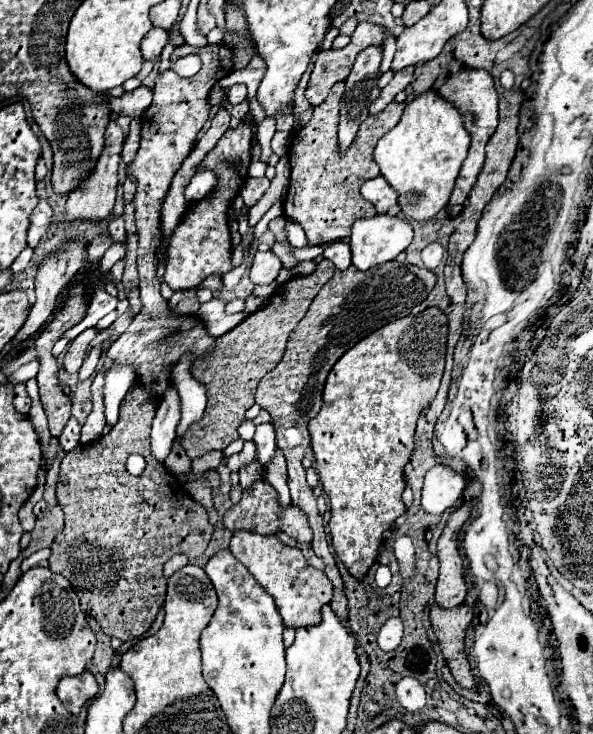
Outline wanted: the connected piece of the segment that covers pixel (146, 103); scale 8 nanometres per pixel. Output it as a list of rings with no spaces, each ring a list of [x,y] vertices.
[[[146,86],[136,88],[134,92],[128,92],[120,98],[108,98],[110,104],[110,112],[114,112],[116,116],[130,116],[130,118],[140,118],[152,104],[152,90]]]

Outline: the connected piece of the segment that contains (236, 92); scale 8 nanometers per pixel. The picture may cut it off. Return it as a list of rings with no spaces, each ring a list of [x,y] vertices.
[[[236,84],[228,90],[228,102],[230,104],[240,104],[246,100],[246,86],[244,84]]]

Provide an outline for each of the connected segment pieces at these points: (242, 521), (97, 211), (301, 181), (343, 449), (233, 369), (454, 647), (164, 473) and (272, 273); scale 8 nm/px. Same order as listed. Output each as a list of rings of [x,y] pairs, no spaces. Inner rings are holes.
[[[264,478],[254,482],[250,488],[246,488],[242,492],[242,500],[236,506],[232,506],[230,510],[226,510],[224,528],[230,530],[230,532],[238,532],[238,530],[258,532],[262,536],[270,536],[270,534],[276,534],[276,532],[286,532],[288,536],[292,536],[298,542],[312,542],[312,530],[310,530],[306,514],[292,504],[288,508],[280,508],[278,492]]]
[[[112,120],[106,128],[106,144],[104,144],[104,150],[100,154],[100,160],[96,162],[94,170],[90,172],[92,176],[88,176],[88,180],[84,180],[80,186],[76,186],[72,190],[72,194],[68,196],[66,212],[64,212],[66,222],[72,222],[72,220],[106,220],[110,216],[110,210],[112,210],[114,200],[116,200],[118,166],[120,166],[120,152],[122,152],[124,140],[126,140],[126,136],[122,132],[122,128]]]
[[[344,82],[332,86],[326,102],[314,108],[312,120],[294,132],[294,140],[288,152],[292,178],[290,190],[284,200],[284,212],[288,218],[296,220],[308,238],[308,246],[330,244],[336,240],[344,240],[350,236],[350,228],[360,218],[372,218],[376,210],[360,196],[362,182],[380,176],[380,168],[374,164],[372,152],[376,142],[398,124],[404,106],[392,102],[384,112],[370,116],[362,122],[360,132],[352,144],[352,148],[344,156],[336,156],[336,128],[338,128],[338,106],[344,94]]]
[[[428,308],[418,316],[406,316],[386,324],[352,346],[332,368],[324,386],[324,404],[316,420],[308,424],[312,436],[314,466],[322,488],[330,498],[330,534],[336,556],[358,580],[376,562],[384,532],[392,530],[398,516],[406,512],[402,502],[404,466],[414,450],[414,430],[420,412],[436,398],[446,362],[448,320],[438,308]]]
[[[322,260],[314,274],[310,276],[296,276],[290,282],[282,284],[268,300],[264,308],[250,314],[242,324],[234,330],[226,332],[224,336],[216,338],[216,344],[202,360],[196,360],[192,366],[192,376],[206,386],[208,404],[204,416],[190,424],[186,434],[182,436],[180,444],[184,452],[194,460],[204,456],[212,450],[224,450],[230,442],[238,440],[238,426],[244,422],[246,410],[254,404],[254,392],[258,382],[264,374],[274,370],[284,356],[286,342],[290,332],[308,312],[308,306],[316,298],[318,290],[326,284],[328,278],[334,274],[334,264],[330,260]]]
[[[438,604],[430,608],[430,620],[438,636],[442,654],[448,662],[454,680],[462,688],[474,688],[474,678],[464,652],[464,636],[472,618],[474,618],[474,610],[466,604],[460,604],[450,610],[444,610]]]
[[[136,380],[120,406],[118,424],[100,440],[80,444],[68,452],[62,458],[56,486],[56,502],[64,512],[64,528],[56,534],[50,546],[50,570],[62,574],[70,582],[86,616],[94,618],[104,634],[116,636],[122,642],[144,636],[162,608],[166,596],[166,578],[162,574],[164,564],[174,554],[198,558],[212,538],[212,524],[208,522],[206,508],[192,500],[182,482],[170,474],[164,464],[156,462],[150,452],[150,428],[158,408],[156,404],[158,402]],[[134,452],[146,458],[146,470],[140,476],[132,476],[126,470],[126,458]]]
[[[272,250],[258,252],[250,270],[250,278],[254,284],[270,284],[276,280],[280,270],[282,270],[282,262]]]

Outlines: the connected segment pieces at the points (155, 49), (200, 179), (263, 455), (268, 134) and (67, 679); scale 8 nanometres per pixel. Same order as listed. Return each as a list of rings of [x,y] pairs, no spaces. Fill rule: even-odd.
[[[152,28],[142,40],[142,58],[144,60],[158,58],[166,42],[168,42],[168,32],[164,32],[162,28]]]
[[[198,172],[192,180],[190,180],[190,186],[188,190],[184,192],[186,194],[186,200],[188,202],[198,202],[200,198],[206,198],[217,183],[217,176],[214,172]]]
[[[260,424],[254,434],[256,444],[256,458],[260,464],[268,464],[276,452],[276,432],[272,424]]]
[[[264,118],[264,120],[258,124],[256,138],[258,138],[260,146],[262,146],[262,158],[260,158],[260,160],[262,160],[264,164],[268,164],[270,156],[274,154],[272,148],[270,148],[270,140],[272,140],[274,132],[276,132],[276,128],[274,128],[274,118]]]
[[[84,670],[76,676],[64,676],[58,682],[58,698],[60,702],[76,716],[82,706],[98,694],[98,682],[90,670]]]

